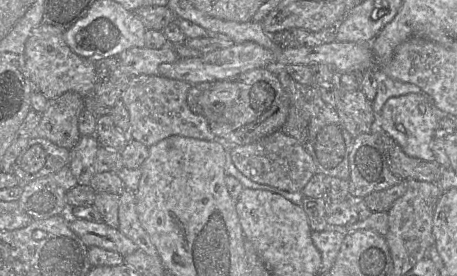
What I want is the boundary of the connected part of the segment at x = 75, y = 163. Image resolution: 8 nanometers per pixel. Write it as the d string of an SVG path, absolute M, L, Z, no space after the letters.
M81 136L79 142L71 150L69 168L80 185L90 185L95 174L94 162L100 144L96 136Z

